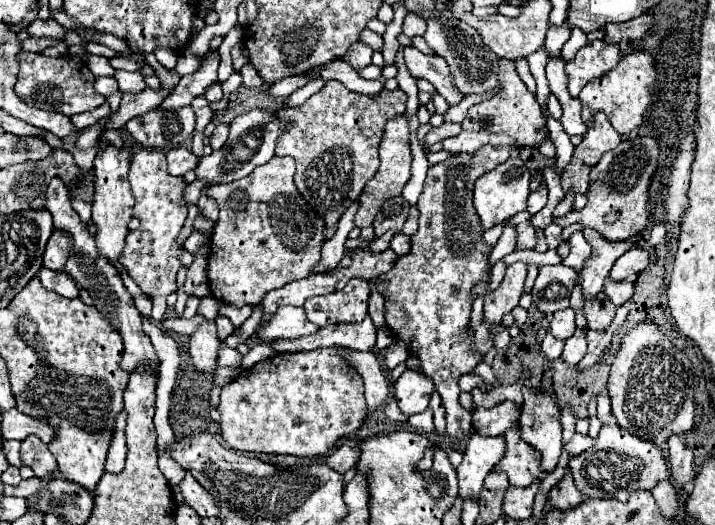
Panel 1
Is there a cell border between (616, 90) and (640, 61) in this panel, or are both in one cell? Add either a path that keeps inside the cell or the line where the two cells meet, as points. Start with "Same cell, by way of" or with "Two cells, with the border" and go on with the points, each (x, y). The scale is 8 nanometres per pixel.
Same cell, by way of (629, 68)

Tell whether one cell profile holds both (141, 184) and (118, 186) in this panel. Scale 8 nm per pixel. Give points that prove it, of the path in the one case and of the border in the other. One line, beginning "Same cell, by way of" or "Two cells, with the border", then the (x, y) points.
Two cells, with the border (133, 217), (135, 198), (131, 191), (131, 186), (128, 180), (128, 174), (130, 171), (131, 155), (133, 155), (134, 150)

